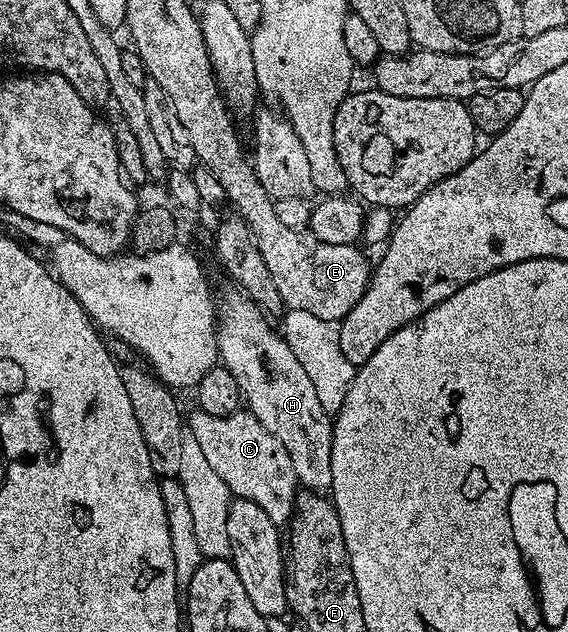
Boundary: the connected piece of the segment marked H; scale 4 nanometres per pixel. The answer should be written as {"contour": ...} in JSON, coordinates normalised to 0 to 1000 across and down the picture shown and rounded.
{"contour":[[[454,479],[442,481],[442,521],[382,521],[386,571],[410,587],[417,612],[424,612],[433,646],[509,714],[528,766],[553,780],[574,782],[583,772],[585,655],[565,644],[558,619],[544,593],[530,582],[509,543],[470,505]]]}

